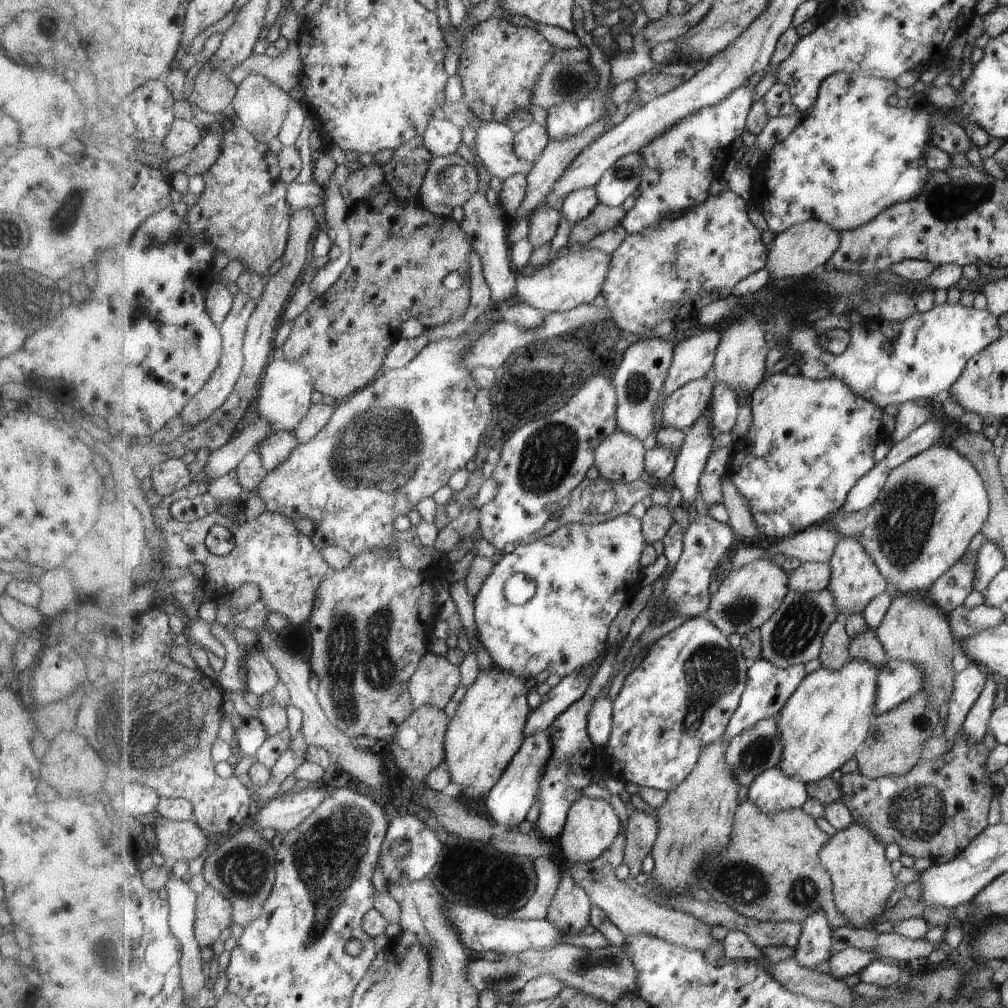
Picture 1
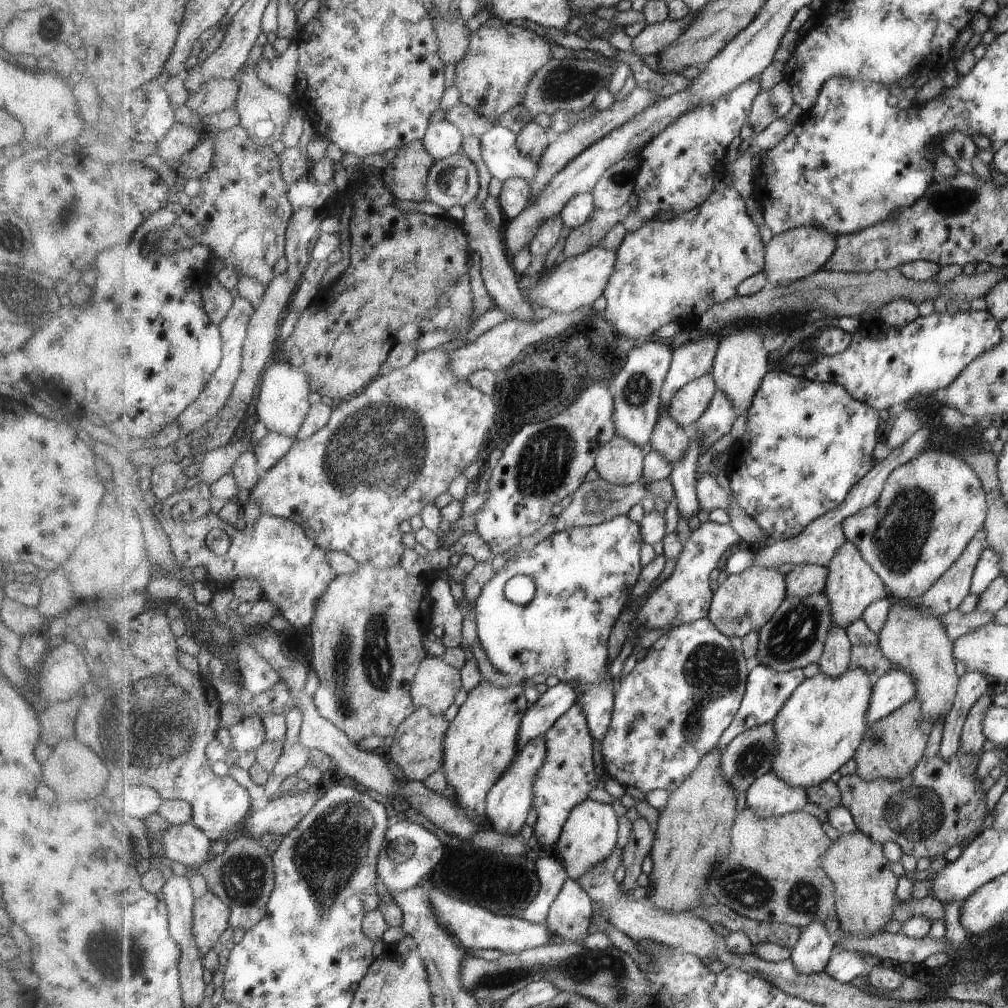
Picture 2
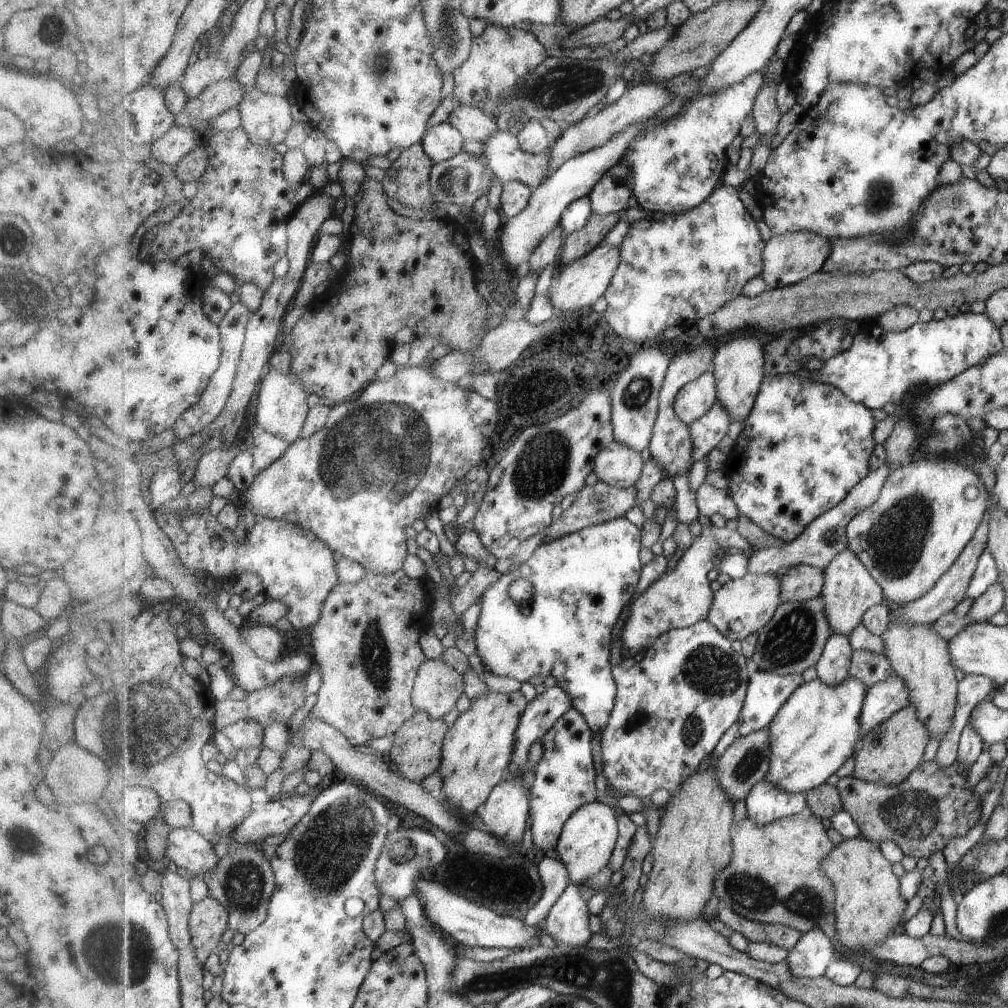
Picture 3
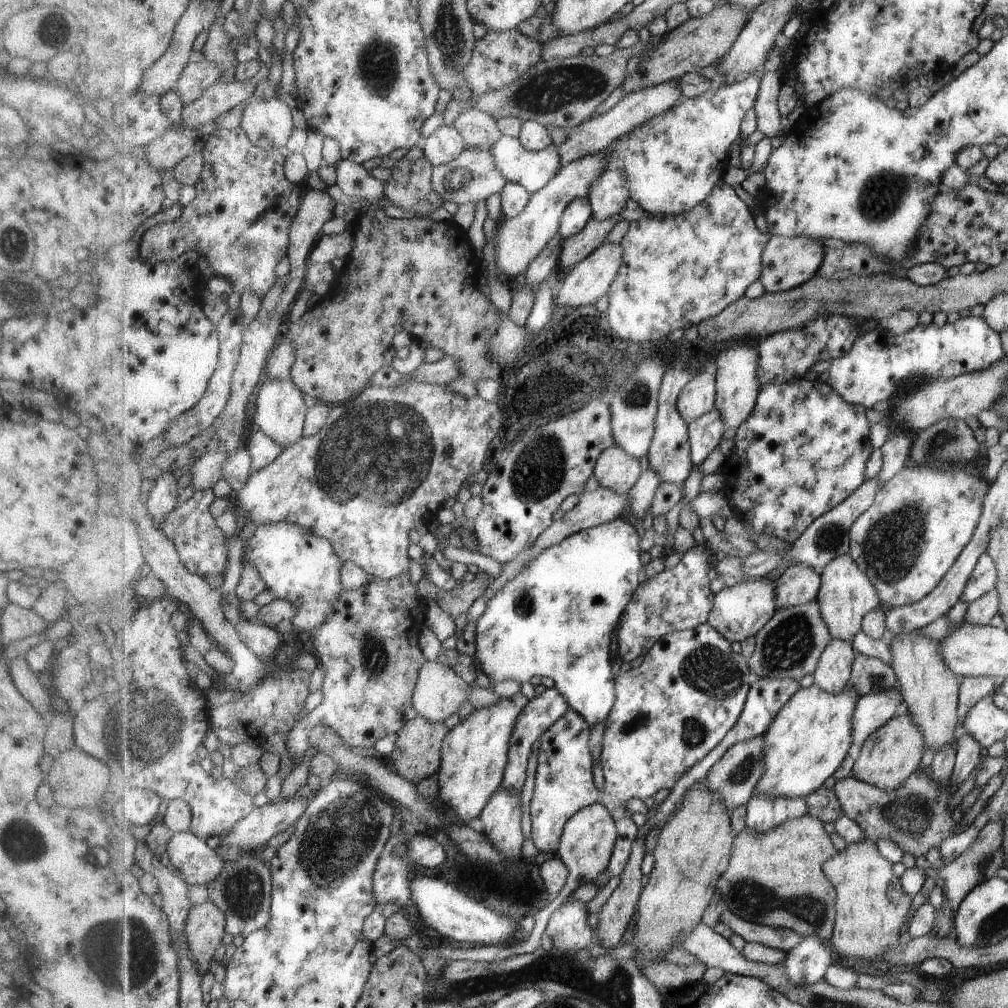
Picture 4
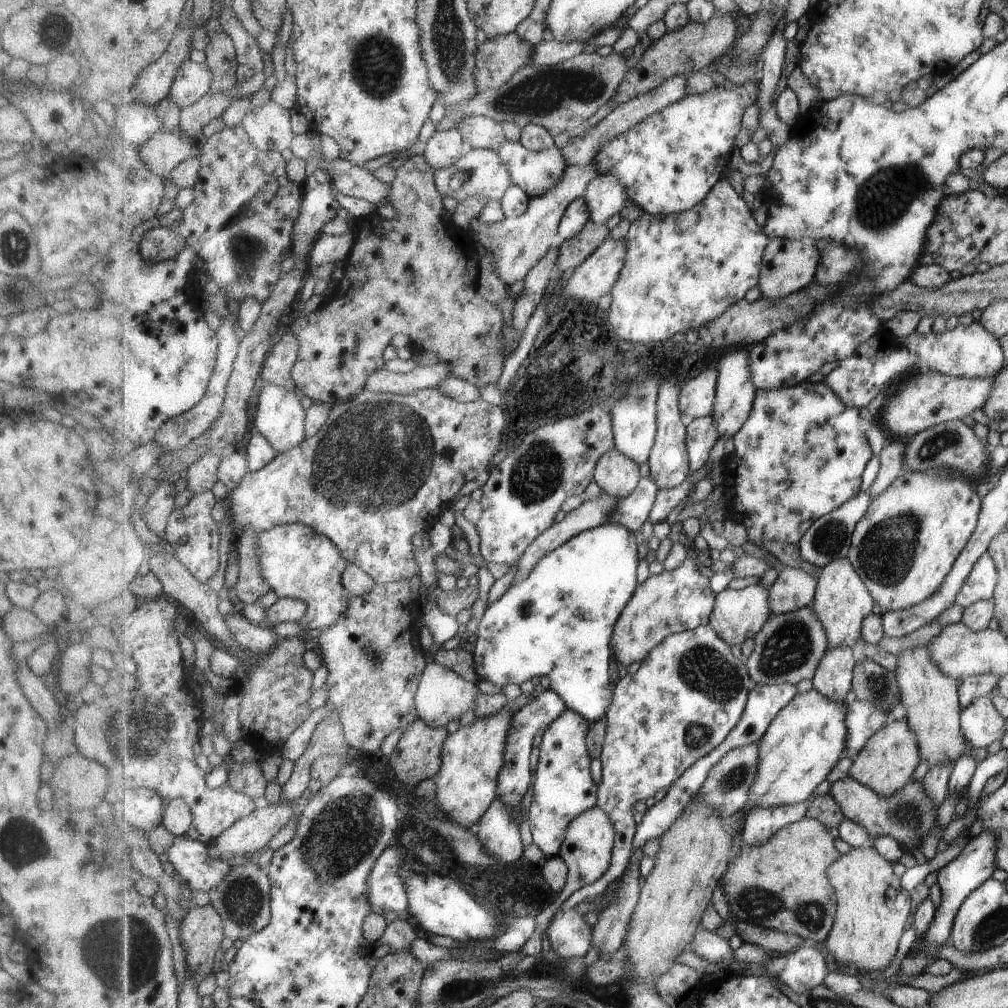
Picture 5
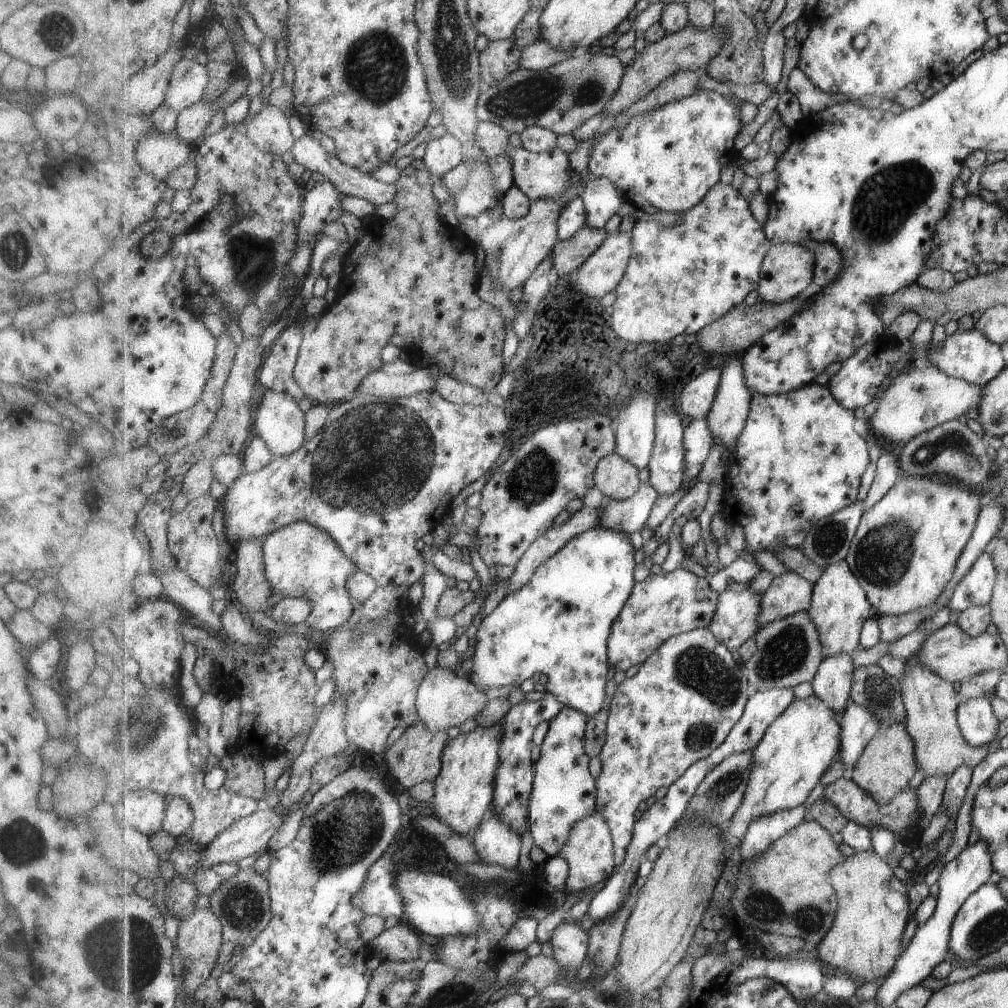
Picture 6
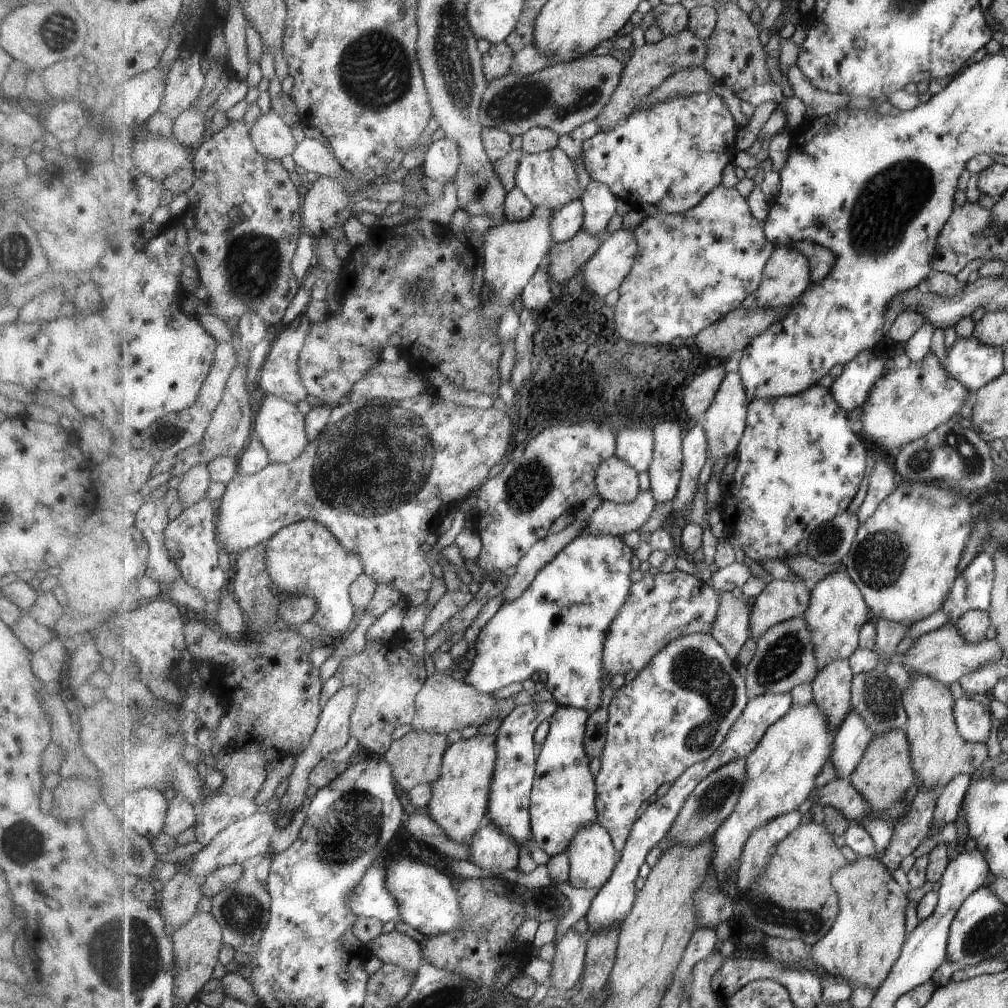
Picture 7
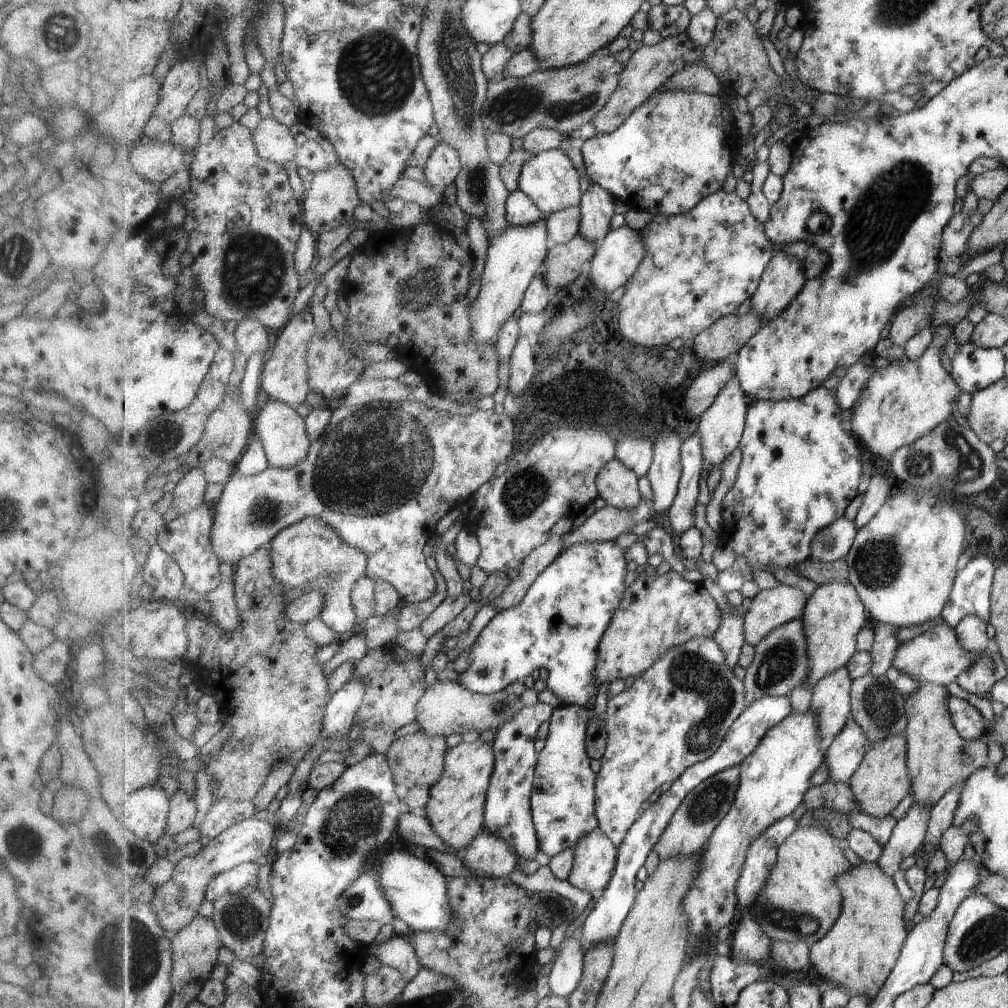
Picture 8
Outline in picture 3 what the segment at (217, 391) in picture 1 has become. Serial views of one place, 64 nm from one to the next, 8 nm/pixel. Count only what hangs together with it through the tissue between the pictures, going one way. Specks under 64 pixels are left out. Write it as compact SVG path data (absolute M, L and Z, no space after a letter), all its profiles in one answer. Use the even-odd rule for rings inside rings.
M239 300L231 307L231 310L227 312L225 318L221 321L219 328L222 336L223 353L220 360L220 368L211 377L207 390L203 393L201 400L192 409L189 409L187 413L183 414L183 417L173 427L175 434L177 434L177 441L188 441L194 435L201 433L206 426L209 426L224 412L224 408L228 405L229 397L234 389L234 382L246 341L248 322L252 316L253 312L245 306L245 303Z

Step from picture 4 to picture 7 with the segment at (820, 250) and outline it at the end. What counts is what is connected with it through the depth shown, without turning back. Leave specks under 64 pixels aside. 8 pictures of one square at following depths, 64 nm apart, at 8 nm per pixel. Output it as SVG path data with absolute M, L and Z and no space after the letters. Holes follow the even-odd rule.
M776 247L767 262L760 288L758 306L765 310L792 307L812 284L809 258L791 247Z

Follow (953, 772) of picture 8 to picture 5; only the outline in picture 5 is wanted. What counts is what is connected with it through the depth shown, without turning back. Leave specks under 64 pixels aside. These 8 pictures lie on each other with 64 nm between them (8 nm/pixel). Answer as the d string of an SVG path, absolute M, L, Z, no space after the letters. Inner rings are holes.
M926 646L909 648L898 656L899 668L895 670L901 690L902 704L906 708L907 722L911 730L917 734L921 751L921 760L930 768L949 762L957 764L957 760L965 754L975 756L979 762L989 756L985 748L969 750L968 740L962 731L959 680L947 676L933 660Z

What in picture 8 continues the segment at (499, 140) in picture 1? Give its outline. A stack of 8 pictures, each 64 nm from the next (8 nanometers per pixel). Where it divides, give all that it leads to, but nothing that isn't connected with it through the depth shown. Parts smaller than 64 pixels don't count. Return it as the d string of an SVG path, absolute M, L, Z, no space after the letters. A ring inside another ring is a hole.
M551 149L540 152L525 164L518 183L520 189L529 195L529 198L537 204L546 216L549 216L565 210L565 208L580 206L584 196L581 177L580 171L573 166L573 162L569 160L569 156L563 150Z

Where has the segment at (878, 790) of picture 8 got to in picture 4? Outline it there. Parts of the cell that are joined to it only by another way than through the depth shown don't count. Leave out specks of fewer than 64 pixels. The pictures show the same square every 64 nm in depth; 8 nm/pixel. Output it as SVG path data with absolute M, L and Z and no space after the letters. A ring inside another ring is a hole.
M906 712L892 718L883 728L872 734L862 746L859 758L854 762L851 777L868 782L881 790L893 792L901 788L908 778L921 766L921 758L925 756L925 734L915 724L911 713Z

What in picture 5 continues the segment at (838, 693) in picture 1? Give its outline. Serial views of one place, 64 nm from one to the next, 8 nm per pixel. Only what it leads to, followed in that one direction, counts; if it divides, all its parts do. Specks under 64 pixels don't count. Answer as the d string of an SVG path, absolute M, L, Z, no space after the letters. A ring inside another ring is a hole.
M814 688L793 698L793 702L790 702L779 713L779 716L772 722L768 732L760 741L759 772L757 772L757 778L751 786L749 802L743 810L745 817L755 806L775 808L775 806L801 804L801 802L808 801L811 798L813 792L817 790L817 786L823 780L827 780L835 766L845 757L849 734L849 727L845 724L845 718L848 718L848 711L848 701L833 702L833 700L829 700L827 696L823 696L821 692L817 692Z

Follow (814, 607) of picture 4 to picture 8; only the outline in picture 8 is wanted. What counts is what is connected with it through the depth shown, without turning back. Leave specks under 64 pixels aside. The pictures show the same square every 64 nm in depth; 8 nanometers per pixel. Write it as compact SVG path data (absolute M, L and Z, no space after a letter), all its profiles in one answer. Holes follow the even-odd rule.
M793 619L773 630L765 640L756 646L756 655L751 666L747 668L745 681L745 700L751 706L757 700L767 696L788 696L792 690L801 687L809 678L809 652L807 652L807 636L802 620Z

